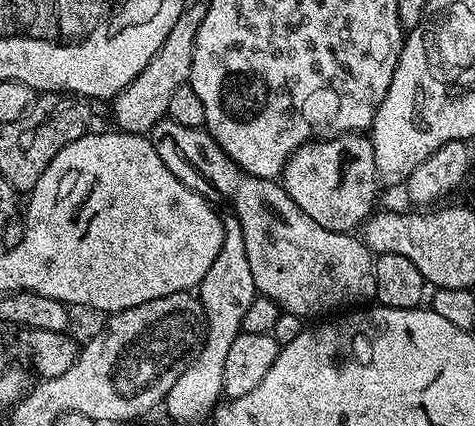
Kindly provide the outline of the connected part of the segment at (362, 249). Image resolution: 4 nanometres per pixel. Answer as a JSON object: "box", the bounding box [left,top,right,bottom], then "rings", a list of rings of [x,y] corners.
{"box":[155,123,375,317],"rings":[[[172,123],[170,129],[172,135],[155,136],[157,153],[162,157],[162,161],[166,161],[166,169],[170,169],[170,173],[174,173],[174,177],[182,180],[190,190],[198,192],[209,201],[225,199],[232,206],[231,214],[242,225],[242,237],[246,241],[246,257],[250,257],[250,273],[254,273],[254,285],[259,294],[273,299],[280,306],[281,312],[301,317],[309,317],[308,315],[328,317],[333,313],[340,313],[345,309],[352,309],[375,300],[374,255],[364,244],[363,238],[343,231],[322,229],[318,221],[306,217],[306,213],[302,213],[302,209],[294,205],[292,198],[285,193],[283,186],[276,179],[259,179],[256,175],[246,174],[216,144],[216,139],[208,134],[207,130],[177,123]]]}

